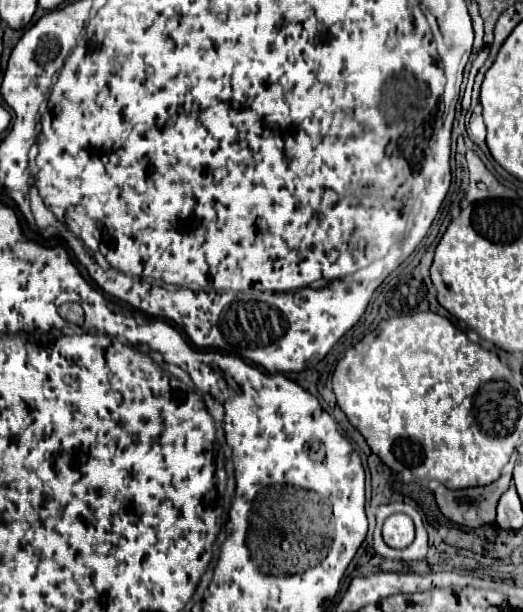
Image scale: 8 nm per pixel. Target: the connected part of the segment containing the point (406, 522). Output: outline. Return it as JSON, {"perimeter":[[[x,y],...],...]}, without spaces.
{"perimeter":[[[395,513],[391,515],[385,525],[383,525],[383,539],[389,547],[393,549],[403,549],[409,543],[413,543],[415,537],[415,529],[413,529],[413,521],[409,515],[405,513]]]}

